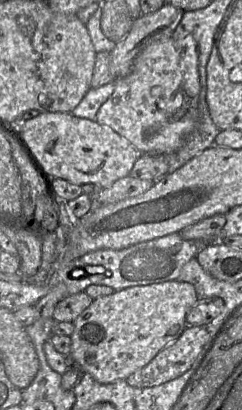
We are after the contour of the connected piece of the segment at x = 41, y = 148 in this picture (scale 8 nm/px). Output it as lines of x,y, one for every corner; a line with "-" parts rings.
41,112
38,116
17,124
33,155
52,178
65,179
80,186
88,183
97,184
102,188
112,186
118,179
129,176
135,162
142,154
110,127
77,117
72,113

